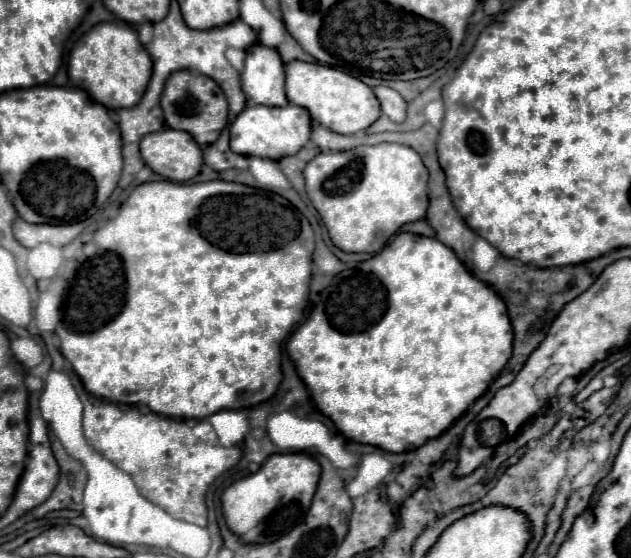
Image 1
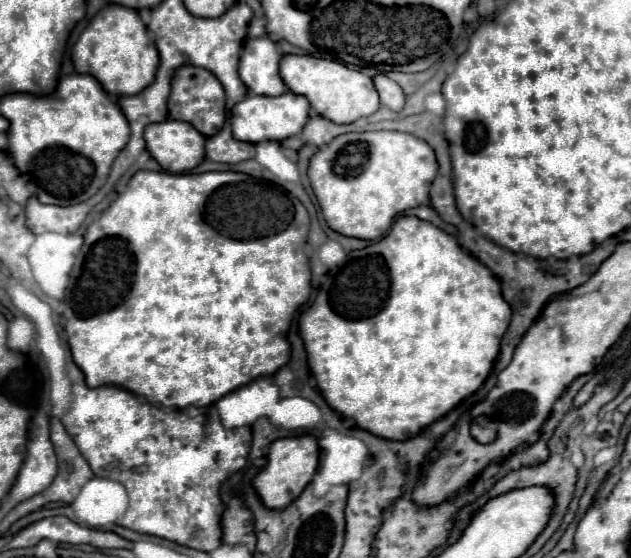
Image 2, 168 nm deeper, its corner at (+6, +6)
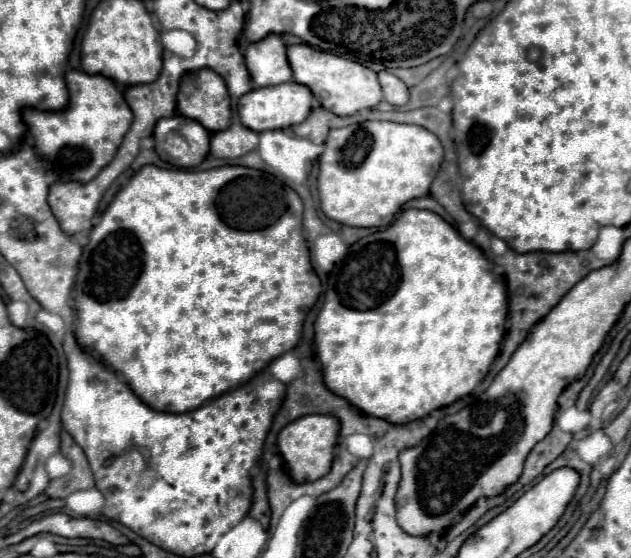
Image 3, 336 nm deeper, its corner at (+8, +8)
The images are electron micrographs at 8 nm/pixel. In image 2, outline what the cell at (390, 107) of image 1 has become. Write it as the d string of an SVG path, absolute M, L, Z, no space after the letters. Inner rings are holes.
M378 74L374 78L374 84L376 84L376 90L380 94L380 102L384 106L388 106L390 110L396 110L396 112L400 112L404 108L406 94L404 94L404 90L394 80L390 80L384 74Z

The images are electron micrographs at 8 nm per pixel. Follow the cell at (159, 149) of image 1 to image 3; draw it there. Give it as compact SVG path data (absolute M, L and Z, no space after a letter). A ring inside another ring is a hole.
M170 116L156 122L154 142L160 160L176 168L194 168L208 154L210 132L190 118Z

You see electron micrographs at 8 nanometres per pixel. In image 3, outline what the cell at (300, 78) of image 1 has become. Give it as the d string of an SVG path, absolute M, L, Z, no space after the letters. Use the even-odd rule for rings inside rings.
M306 44L288 46L288 64L292 68L294 80L302 86L308 86L314 98L336 116L352 116L360 110L374 108L382 100L382 90L376 78L376 72L366 66L340 58L336 54L326 54L320 50L312 50Z

